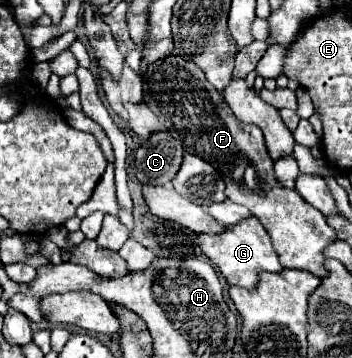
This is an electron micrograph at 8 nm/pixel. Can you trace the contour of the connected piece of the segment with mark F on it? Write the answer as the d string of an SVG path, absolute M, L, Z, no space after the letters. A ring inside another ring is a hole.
M169 55L163 59L163 71L147 71L143 77L143 101L155 111L171 135L181 139L187 153L201 155L225 179L227 199L245 205L271 235L279 263L289 269L305 269L325 277L323 249L333 243L335 231L327 225L321 211L305 203L293 189L285 189L273 175L273 161L267 153L263 133L255 125L241 123L219 91L207 83L203 71L183 57Z

